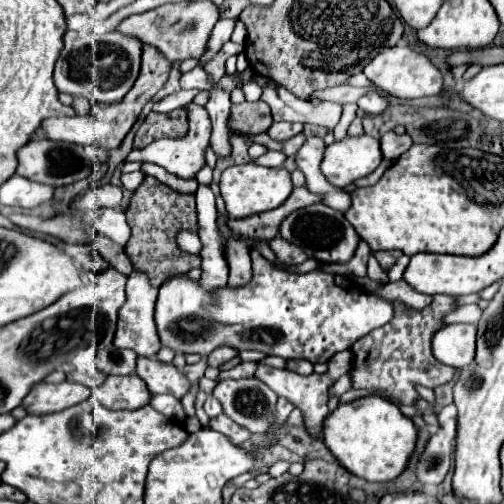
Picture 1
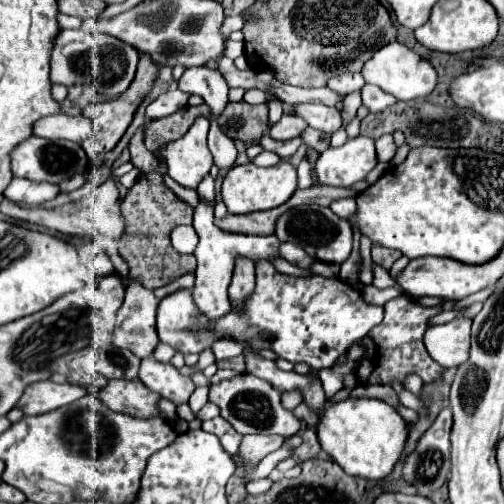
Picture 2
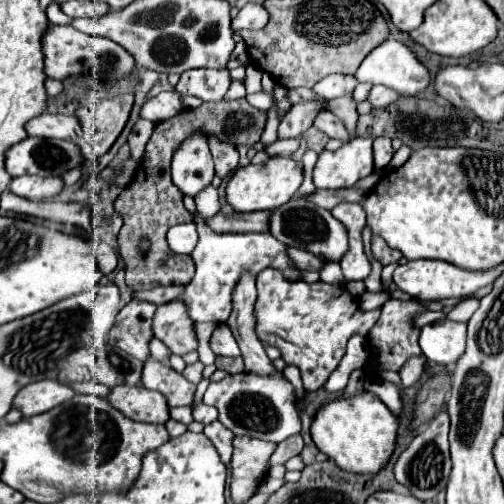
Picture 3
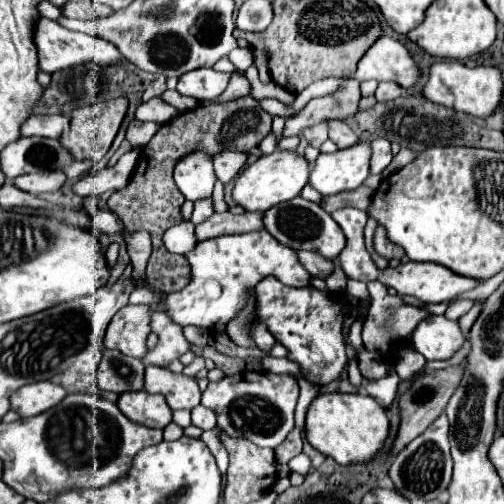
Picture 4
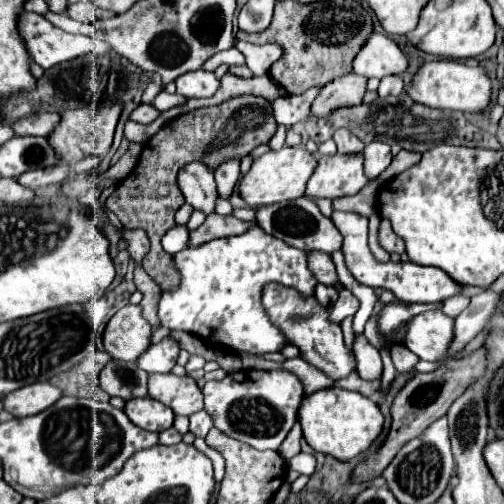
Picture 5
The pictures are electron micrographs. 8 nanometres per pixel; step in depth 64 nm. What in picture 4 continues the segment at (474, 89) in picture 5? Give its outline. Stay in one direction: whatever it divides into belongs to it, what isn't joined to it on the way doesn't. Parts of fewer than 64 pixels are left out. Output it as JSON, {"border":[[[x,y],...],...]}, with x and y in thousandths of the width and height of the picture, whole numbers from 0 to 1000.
{"border":[[[901,119],[901,123],[861,123],[849,143],[849,159],[837,179],[837,194],[877,206],[885,214],[925,222],[933,230],[964,234],[980,218],[988,218],[996,202],[996,159],[988,135],[976,131],[940,131],[929,135],[925,127]]]}

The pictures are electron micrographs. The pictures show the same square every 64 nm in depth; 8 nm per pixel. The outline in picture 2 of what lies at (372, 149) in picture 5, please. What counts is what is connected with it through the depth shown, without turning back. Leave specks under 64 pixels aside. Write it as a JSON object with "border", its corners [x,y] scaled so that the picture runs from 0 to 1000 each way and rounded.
{"border":[[[774,266],[754,270],[746,278],[746,306],[750,306],[750,321],[762,321],[762,325],[770,325],[782,313],[786,286],[782,286],[782,274]]]}

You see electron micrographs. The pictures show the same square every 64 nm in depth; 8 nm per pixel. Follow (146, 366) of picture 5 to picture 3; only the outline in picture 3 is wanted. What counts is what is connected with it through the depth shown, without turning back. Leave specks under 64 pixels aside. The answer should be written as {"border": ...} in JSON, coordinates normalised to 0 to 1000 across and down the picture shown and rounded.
{"border":[[[341,595],[310,611],[310,623],[302,631],[302,659],[333,687],[337,702],[365,706],[369,698],[393,690],[381,643],[385,639],[373,635],[369,607],[357,595]]]}

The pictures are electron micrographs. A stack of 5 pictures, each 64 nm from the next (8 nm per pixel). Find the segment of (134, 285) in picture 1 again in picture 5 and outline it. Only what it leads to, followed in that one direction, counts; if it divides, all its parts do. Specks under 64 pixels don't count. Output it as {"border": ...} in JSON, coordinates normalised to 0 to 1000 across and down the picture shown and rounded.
{"border":[[[266,603],[234,615],[206,655],[206,690],[226,714],[270,718],[298,687],[298,675],[302,647],[282,631],[278,607]]]}

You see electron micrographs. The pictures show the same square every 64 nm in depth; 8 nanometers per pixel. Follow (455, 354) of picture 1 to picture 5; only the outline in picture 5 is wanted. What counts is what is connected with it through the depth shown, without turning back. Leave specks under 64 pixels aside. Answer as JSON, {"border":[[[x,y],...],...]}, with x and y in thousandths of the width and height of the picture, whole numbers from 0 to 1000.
{"border":[[[873,615],[837,619],[810,639],[798,683],[833,714],[865,718],[881,710],[889,683],[897,679],[897,643],[901,635]]]}

